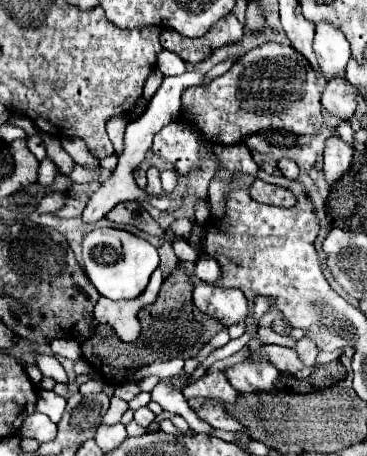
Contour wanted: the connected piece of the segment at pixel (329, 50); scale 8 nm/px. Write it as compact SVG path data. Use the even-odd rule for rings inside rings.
M319 24L315 28L313 50L317 54L323 76L327 76L327 78L345 76L347 64L351 60L351 50L349 50L349 42L341 34L341 30L335 30L333 26L327 26L327 24Z

